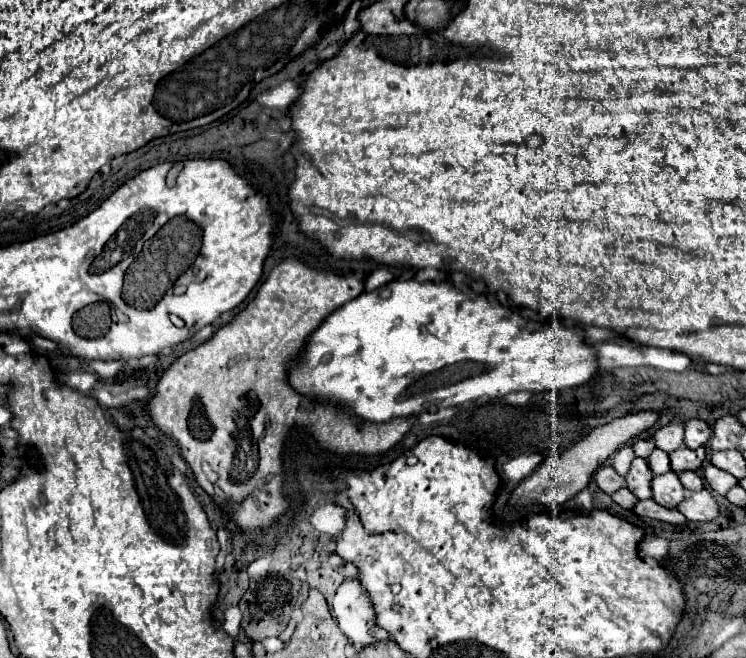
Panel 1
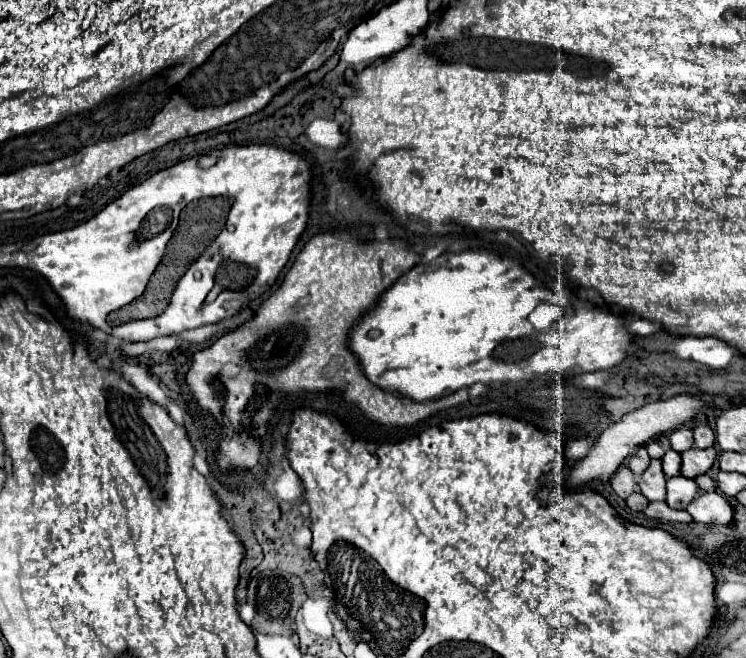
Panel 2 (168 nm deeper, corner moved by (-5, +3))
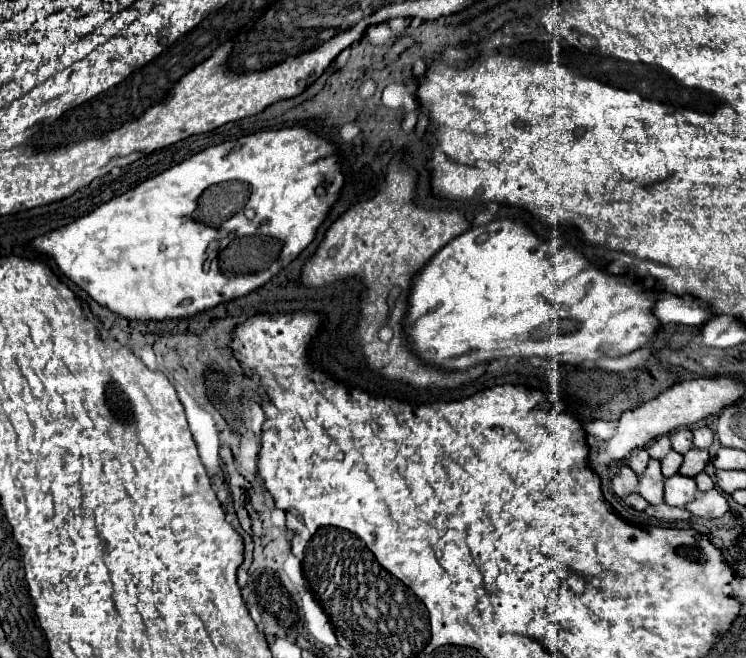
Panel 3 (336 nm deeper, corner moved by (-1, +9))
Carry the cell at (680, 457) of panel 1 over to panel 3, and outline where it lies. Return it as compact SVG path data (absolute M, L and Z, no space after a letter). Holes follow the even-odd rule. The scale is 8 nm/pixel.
M692 447L692 449L684 455L684 463L682 463L682 467L680 467L680 473L686 475L686 477L696 477L700 471L704 471L708 459L710 459L708 451L702 451L702 449Z

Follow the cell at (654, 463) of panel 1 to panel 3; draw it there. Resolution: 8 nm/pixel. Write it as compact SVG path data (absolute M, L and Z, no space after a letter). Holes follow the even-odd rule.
M670 451L670 453L662 459L662 473L664 473L664 477L676 475L678 469L680 469L680 465L682 465L682 455L676 453L676 451Z

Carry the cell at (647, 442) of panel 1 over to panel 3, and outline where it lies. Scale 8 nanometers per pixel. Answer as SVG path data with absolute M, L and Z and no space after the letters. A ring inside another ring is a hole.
M662 435L662 437L654 439L654 441L646 447L646 451L648 451L648 455L650 455L652 459L662 459L670 449L672 449L672 447L670 447L668 435Z

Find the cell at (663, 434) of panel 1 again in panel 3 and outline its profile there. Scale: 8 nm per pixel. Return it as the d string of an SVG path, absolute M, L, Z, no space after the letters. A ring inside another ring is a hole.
M678 429L678 431L670 433L670 441L672 441L672 449L678 451L680 455L684 455L692 447L692 431L690 429Z

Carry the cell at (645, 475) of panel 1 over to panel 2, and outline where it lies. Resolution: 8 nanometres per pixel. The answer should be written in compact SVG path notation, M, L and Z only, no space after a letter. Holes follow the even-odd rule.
M654 459L650 467L638 477L638 485L640 485L640 493L648 501L666 501L666 475L658 459Z

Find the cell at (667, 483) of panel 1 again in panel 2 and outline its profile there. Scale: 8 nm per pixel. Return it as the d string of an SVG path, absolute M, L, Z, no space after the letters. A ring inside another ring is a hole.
M682 475L670 477L668 483L666 483L666 487L668 487L666 503L668 503L672 509L686 509L686 507L694 501L694 497L696 497L696 493L698 493L696 481L694 481L694 479L686 479L686 477L682 477Z

